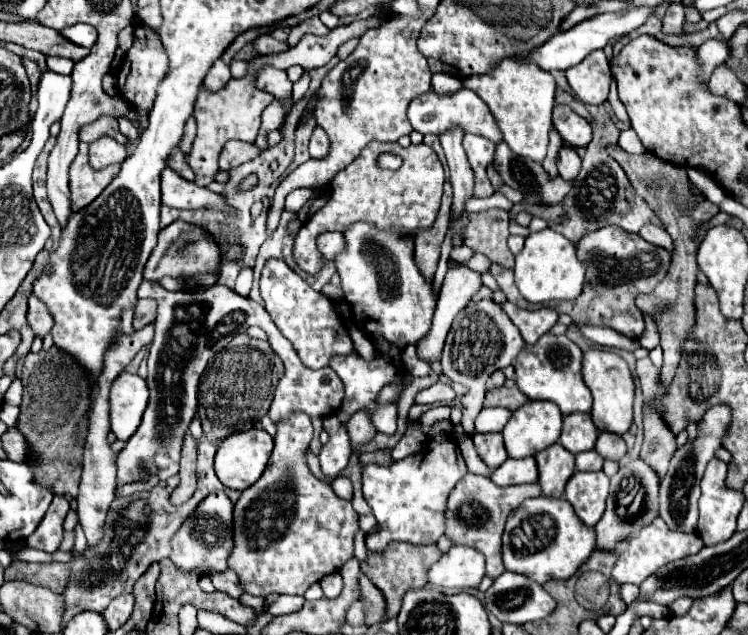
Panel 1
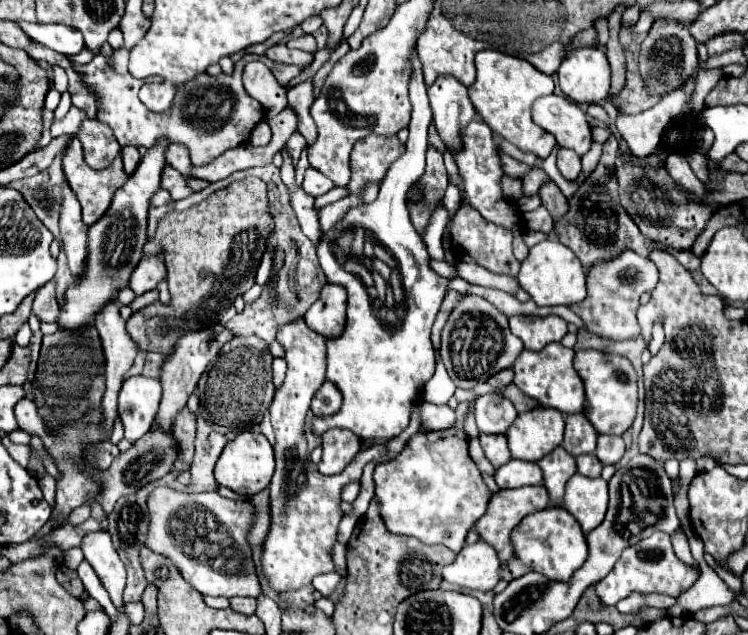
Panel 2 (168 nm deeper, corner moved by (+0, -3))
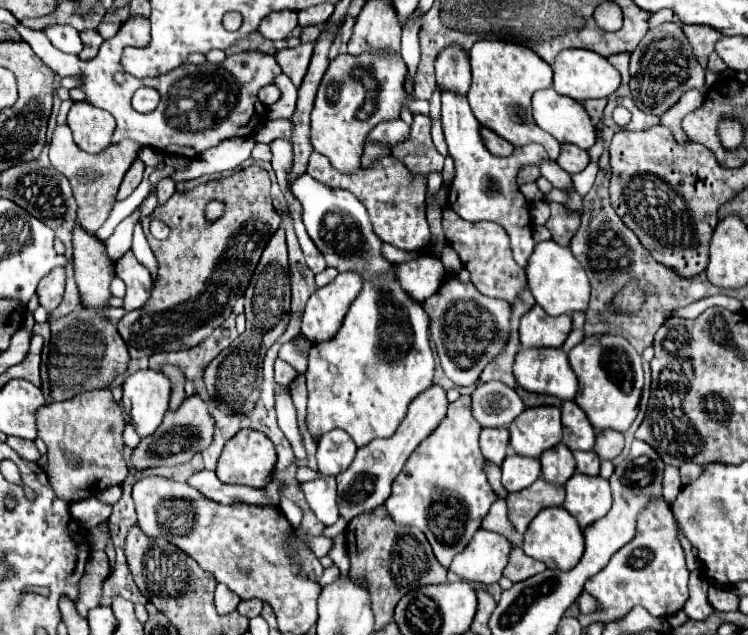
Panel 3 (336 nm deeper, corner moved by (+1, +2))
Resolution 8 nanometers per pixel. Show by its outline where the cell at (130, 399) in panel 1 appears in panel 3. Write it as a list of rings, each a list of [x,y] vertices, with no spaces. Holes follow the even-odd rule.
[[[143,369],[123,381],[123,409],[139,437],[151,435],[163,421],[171,383],[161,371]]]

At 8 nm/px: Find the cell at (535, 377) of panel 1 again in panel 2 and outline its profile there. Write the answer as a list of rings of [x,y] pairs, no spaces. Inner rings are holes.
[[[548,344],[540,352],[522,350],[516,358],[516,378],[514,384],[528,394],[530,398],[536,398],[542,406],[550,406],[560,410],[562,414],[574,414],[584,410],[584,384],[580,376],[576,374],[574,366],[574,350],[566,348],[562,344]]]

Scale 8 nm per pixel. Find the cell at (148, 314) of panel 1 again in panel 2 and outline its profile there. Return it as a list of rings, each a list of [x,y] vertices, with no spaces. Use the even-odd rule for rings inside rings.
[[[246,176],[228,184],[226,188],[210,194],[200,204],[184,210],[184,212],[168,212],[158,220],[158,228],[152,240],[146,242],[146,256],[162,256],[166,264],[170,302],[162,304],[160,300],[148,304],[146,308],[134,312],[126,322],[126,332],[136,342],[138,350],[144,352],[160,352],[170,354],[174,350],[174,342],[178,334],[186,330],[202,330],[206,326],[214,326],[220,322],[220,316],[228,306],[234,304],[238,294],[242,296],[256,282],[256,270],[266,252],[266,238],[274,232],[274,220],[268,212],[268,190],[260,178]]]

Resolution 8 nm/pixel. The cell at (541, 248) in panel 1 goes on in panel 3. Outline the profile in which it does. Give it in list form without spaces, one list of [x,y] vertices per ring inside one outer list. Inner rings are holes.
[[[553,239],[537,243],[525,267],[525,273],[527,273],[527,285],[535,297],[535,303],[541,305],[549,315],[563,315],[563,313],[587,309],[589,279],[585,275],[583,265],[573,257],[569,247],[557,245]]]

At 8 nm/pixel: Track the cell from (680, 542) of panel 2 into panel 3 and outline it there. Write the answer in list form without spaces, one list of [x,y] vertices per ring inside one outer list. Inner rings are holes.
[[[691,571],[689,575],[689,599],[683,609],[689,619],[705,619],[715,613],[715,607],[707,599],[707,579],[701,571]]]

